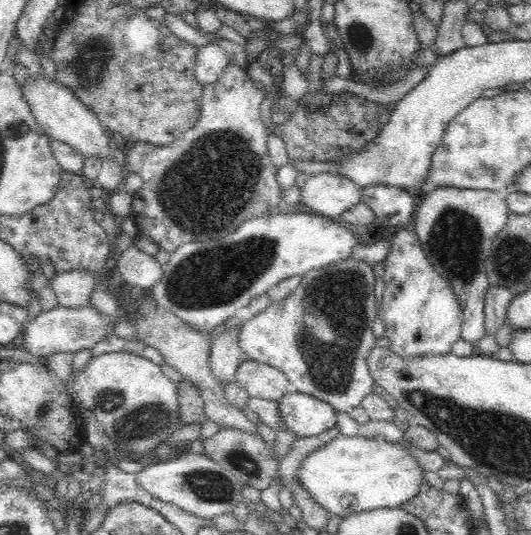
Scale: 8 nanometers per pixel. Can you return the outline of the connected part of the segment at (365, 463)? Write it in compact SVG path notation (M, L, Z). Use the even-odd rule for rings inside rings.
M340 435L331 443L317 448L313 454L307 454L307 458L303 458L303 462L297 470L296 478L315 498L315 501L327 512L330 512L331 516L345 517L349 514L359 514L377 508L401 507L401 504L409 502L411 498L417 496L420 490L423 490L423 486L427 483L423 477L423 470L424 468L419 465L417 458L413 457L402 443Z

